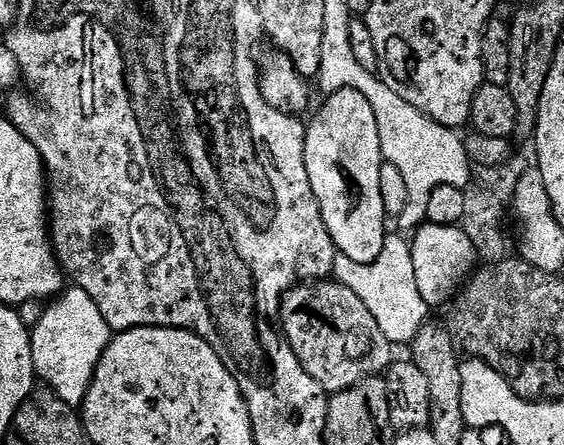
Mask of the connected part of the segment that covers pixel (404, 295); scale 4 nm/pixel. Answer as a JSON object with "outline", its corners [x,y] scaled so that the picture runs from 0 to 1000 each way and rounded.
{"outline":[[[691,528],[681,546],[681,564],[674,564],[670,580],[656,596],[631,591],[605,573],[592,582],[590,620],[605,640],[617,645],[617,654],[626,654],[652,699],[660,699],[660,717],[667,717],[674,744],[681,744],[681,762],[688,762],[699,780],[725,778],[759,721],[759,692],[738,640],[727,557],[729,544],[720,533]]]}

